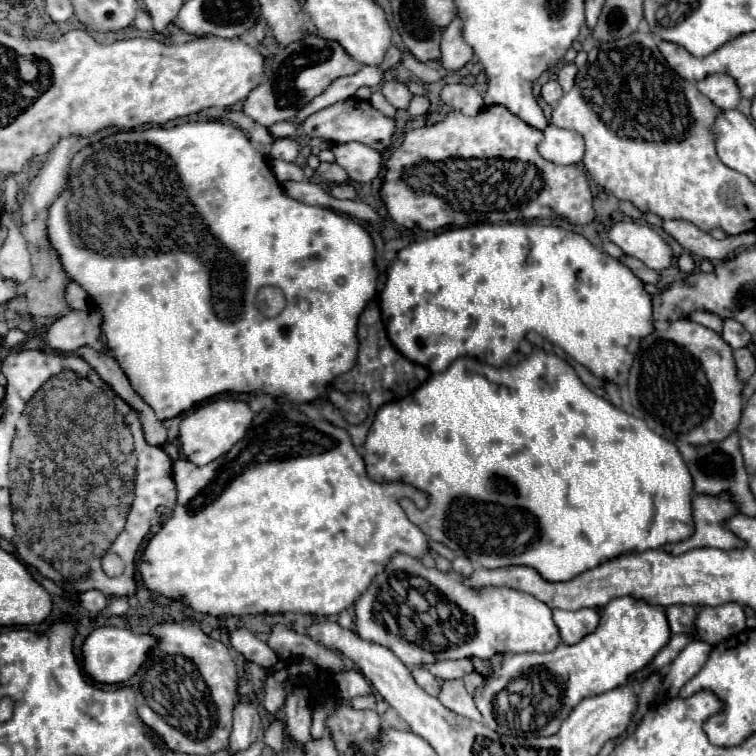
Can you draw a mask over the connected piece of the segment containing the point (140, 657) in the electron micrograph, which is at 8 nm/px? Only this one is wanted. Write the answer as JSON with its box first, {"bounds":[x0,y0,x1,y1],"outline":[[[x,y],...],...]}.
{"bounds":[82,626,156,684],"outline":[[[116,626],[96,628],[86,636],[86,640],[82,644],[84,670],[94,682],[102,682],[102,684],[126,682],[134,676],[134,672],[146,660],[152,644],[156,644],[156,638],[150,634],[134,634],[132,630],[116,628]]]}

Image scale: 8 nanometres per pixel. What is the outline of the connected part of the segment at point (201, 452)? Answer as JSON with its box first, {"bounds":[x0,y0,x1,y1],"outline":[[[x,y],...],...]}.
{"bounds":[178,398,254,466],"outline":[[[216,398],[204,406],[198,406],[194,412],[188,412],[182,418],[178,428],[180,448],[190,462],[204,466],[220,458],[222,454],[226,454],[246,434],[252,418],[254,418],[254,412],[246,402],[232,400],[232,398]]]}

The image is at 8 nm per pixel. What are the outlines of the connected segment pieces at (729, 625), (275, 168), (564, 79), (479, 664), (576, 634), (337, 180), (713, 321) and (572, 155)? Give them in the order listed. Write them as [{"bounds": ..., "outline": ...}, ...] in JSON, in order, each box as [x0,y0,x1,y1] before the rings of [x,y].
[{"bounds":[696,602,746,646],"outline":[[[734,602],[714,606],[714,608],[706,606],[698,612],[696,618],[696,632],[710,646],[716,646],[718,642],[734,634],[740,634],[744,628],[746,628],[744,608]]]},{"bounds":[272,160,304,184],"outline":[[[272,160],[272,172],[276,176],[276,180],[282,184],[282,182],[288,182],[288,180],[294,180],[294,182],[302,182],[304,180],[304,172],[298,164],[292,164],[292,162],[284,162],[284,160]]]},{"bounds":[558,64,578,92],"outline":[[[564,64],[562,70],[558,72],[558,82],[560,82],[560,86],[564,88],[564,92],[568,92],[568,90],[574,86],[576,72],[578,72],[578,68],[576,68],[574,64]]]},{"bounds":[472,658,496,678],"outline":[[[472,658],[472,664],[474,664],[474,670],[478,672],[478,674],[482,674],[484,678],[488,678],[494,670],[496,670],[496,666],[494,664],[490,664],[490,660],[480,660],[480,658]]]},{"bounds":[554,610,600,644],"outline":[[[554,610],[554,622],[562,634],[564,644],[578,644],[584,636],[592,634],[600,622],[598,610]]]},{"bounds":[318,162,348,184],"outline":[[[320,162],[318,170],[320,178],[324,178],[326,182],[332,182],[332,184],[342,184],[342,182],[348,182],[348,174],[338,166],[338,164],[326,164],[326,162]]]},{"bounds":[690,312,724,332],"outline":[[[694,312],[694,314],[690,316],[690,320],[702,324],[702,326],[714,330],[714,332],[720,332],[722,322],[724,322],[720,316],[716,316],[716,314],[712,314],[712,312]]]},{"bounds":[538,124,584,166],"outline":[[[550,124],[544,130],[544,140],[538,152],[546,160],[560,164],[560,166],[578,164],[584,158],[584,138],[574,130],[556,128],[554,124]]]}]

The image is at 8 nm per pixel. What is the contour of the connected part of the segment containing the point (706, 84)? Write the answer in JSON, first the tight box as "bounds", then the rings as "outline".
{"bounds":[696,74,740,110],"outline":[[[712,74],[704,80],[700,80],[696,86],[704,96],[708,96],[722,110],[736,108],[740,102],[740,90],[736,88],[736,82],[730,76]]]}

